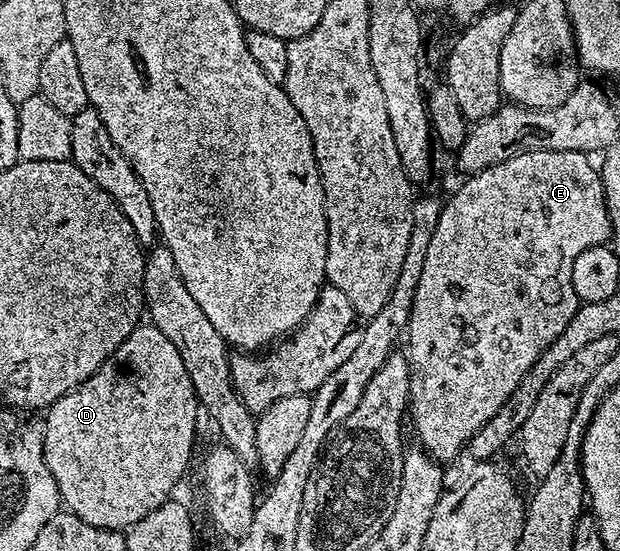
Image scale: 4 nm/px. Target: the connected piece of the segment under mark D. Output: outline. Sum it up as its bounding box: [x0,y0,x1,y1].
[43,322,199,530]

